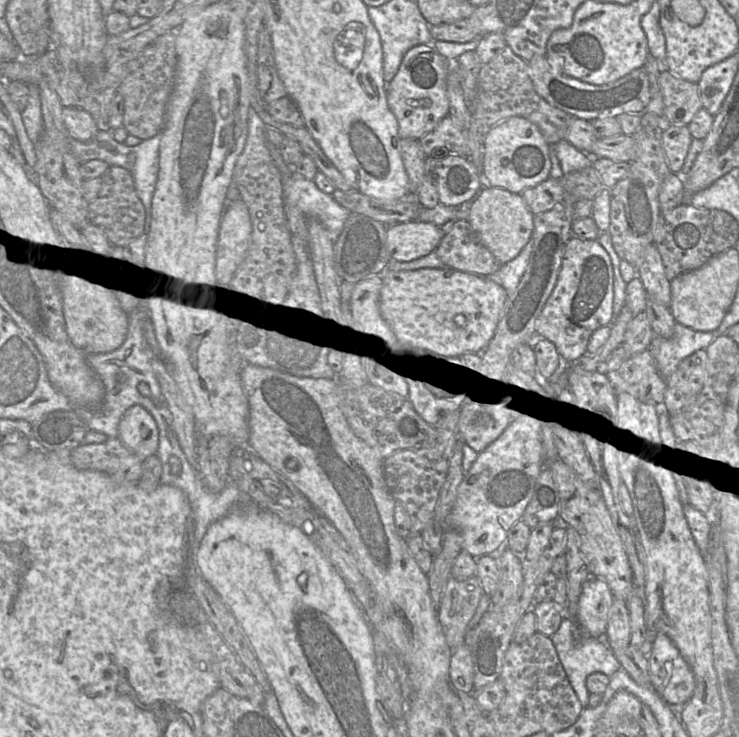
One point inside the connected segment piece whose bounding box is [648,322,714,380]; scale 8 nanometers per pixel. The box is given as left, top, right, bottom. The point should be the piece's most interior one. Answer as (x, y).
(667, 352)

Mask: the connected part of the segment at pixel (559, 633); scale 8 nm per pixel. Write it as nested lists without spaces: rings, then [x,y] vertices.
[[[570,616],[563,619],[559,629],[550,638],[580,703],[583,707],[588,707],[590,692],[586,687],[586,678],[595,672],[601,672],[610,677],[620,669],[620,662],[603,638],[583,634],[577,622]]]

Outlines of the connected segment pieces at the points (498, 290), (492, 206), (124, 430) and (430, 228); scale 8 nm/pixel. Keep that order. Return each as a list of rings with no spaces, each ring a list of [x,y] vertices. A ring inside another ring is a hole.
[[[449,267],[376,275],[382,279],[379,310],[395,333],[415,346],[447,353],[482,351],[494,335],[507,299],[507,292],[496,282]]]
[[[489,187],[481,191],[469,210],[467,221],[482,245],[501,264],[512,260],[521,252],[534,230],[534,214],[522,195],[499,187]]]
[[[141,406],[130,407],[120,420],[118,439],[141,459],[156,455],[159,432],[153,416]]]
[[[413,220],[387,226],[385,242],[391,258],[407,262],[435,250],[442,236],[441,227]]]

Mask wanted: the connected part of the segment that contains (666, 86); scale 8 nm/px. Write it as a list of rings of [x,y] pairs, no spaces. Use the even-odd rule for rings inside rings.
[[[661,70],[659,85],[662,90],[663,113],[669,124],[686,125],[703,108],[697,83],[688,82]]]

